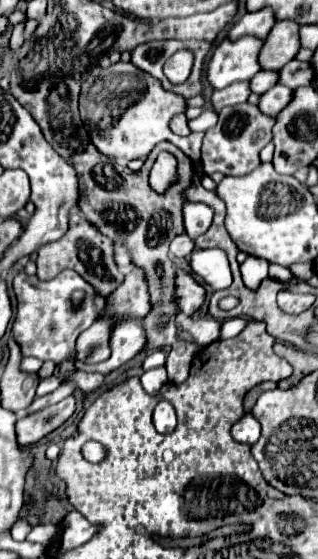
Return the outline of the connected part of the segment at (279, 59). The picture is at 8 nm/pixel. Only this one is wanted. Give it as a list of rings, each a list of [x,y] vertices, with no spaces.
[[[278,21],[270,29],[258,53],[260,69],[278,71],[298,53],[298,49],[300,49],[298,27],[294,25],[294,21]]]

